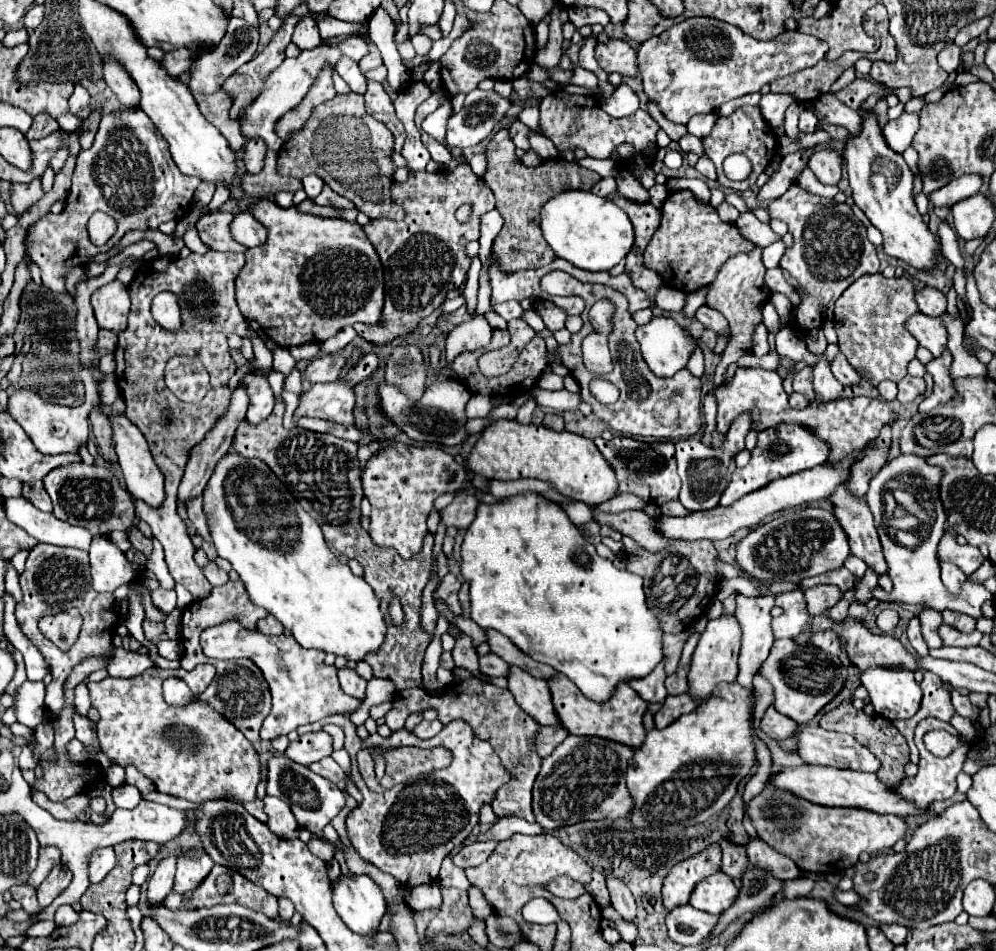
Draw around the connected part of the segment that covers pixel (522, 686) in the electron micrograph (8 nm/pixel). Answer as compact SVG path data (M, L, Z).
M510 667L508 689L514 695L520 709L532 719L536 719L540 725L562 727L550 699L550 687L544 679L536 679L526 671L520 671L518 667Z

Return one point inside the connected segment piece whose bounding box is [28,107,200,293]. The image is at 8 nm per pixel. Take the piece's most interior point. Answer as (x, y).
(128, 173)

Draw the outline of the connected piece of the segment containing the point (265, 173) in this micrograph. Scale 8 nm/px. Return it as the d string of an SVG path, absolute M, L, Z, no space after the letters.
M268 149L266 151L266 161L264 161L264 169L258 175L242 175L242 189L246 191L246 195L256 197L256 199L264 199L264 197L272 197L280 191L300 191L302 189L302 181L300 179L288 179L288 177L280 177L276 173L276 151Z

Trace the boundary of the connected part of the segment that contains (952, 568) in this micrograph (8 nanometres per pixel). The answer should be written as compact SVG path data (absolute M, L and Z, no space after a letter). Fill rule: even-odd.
M940 563L940 569L942 569L942 583L946 585L946 589L950 593L958 593L962 583L966 581L966 575L954 565L954 563Z

